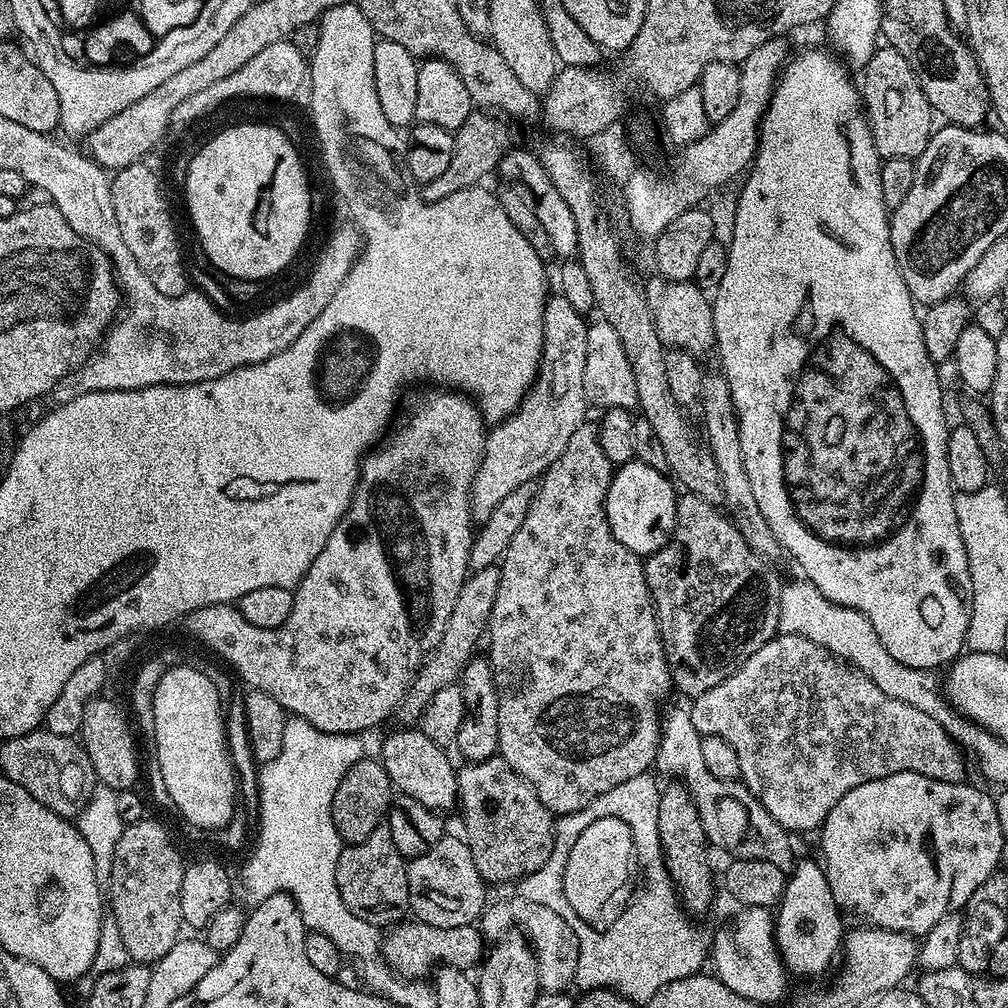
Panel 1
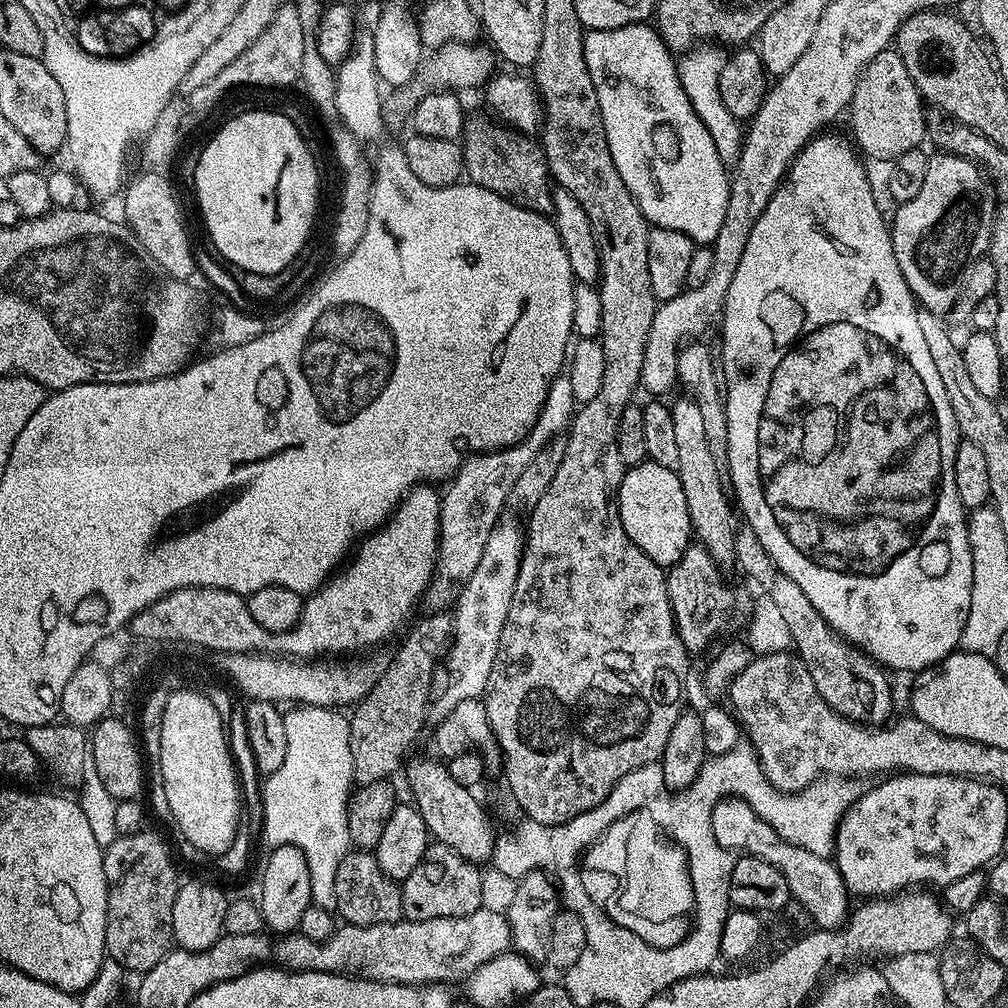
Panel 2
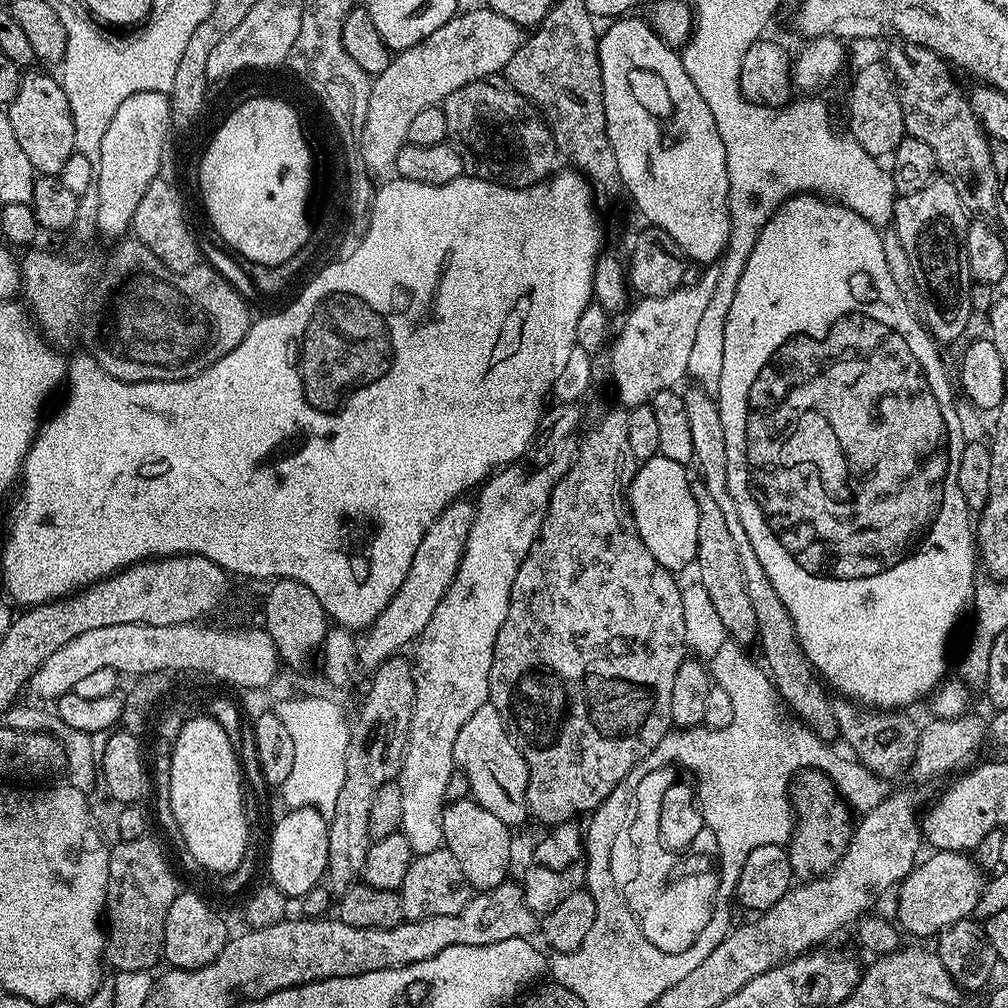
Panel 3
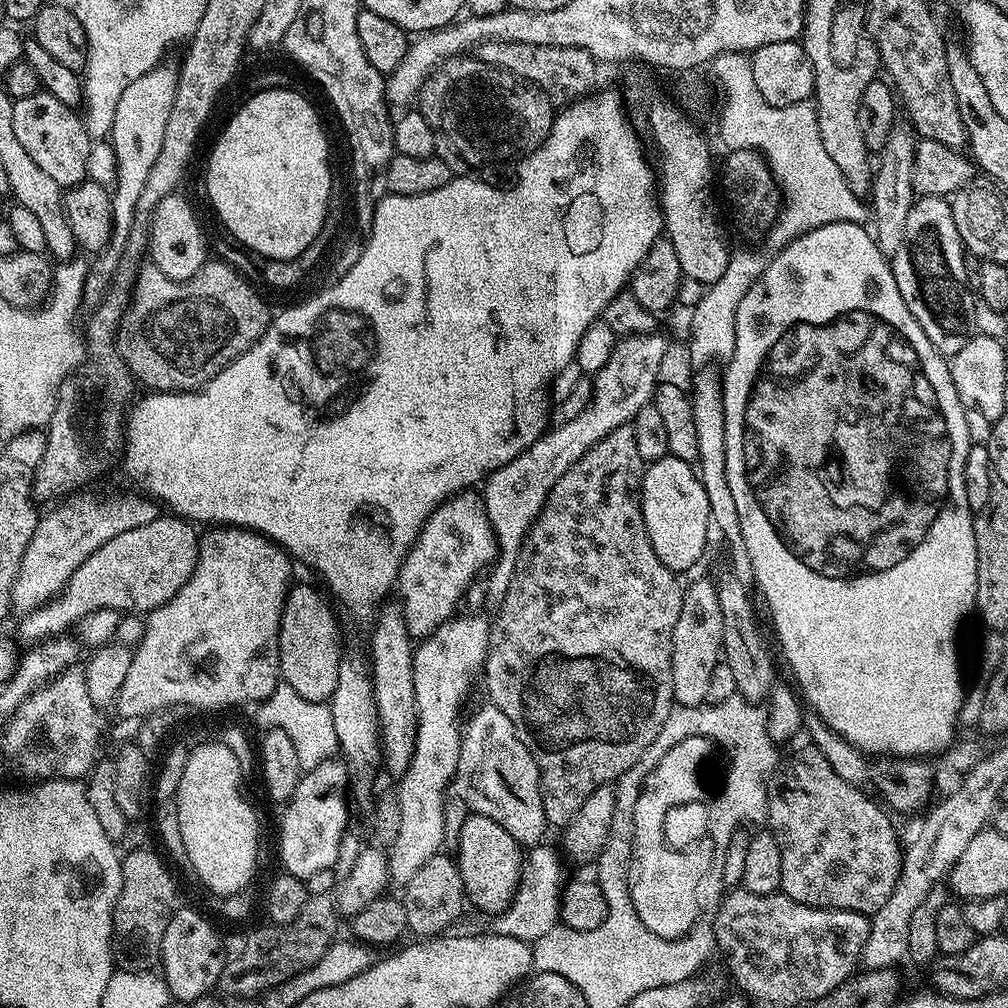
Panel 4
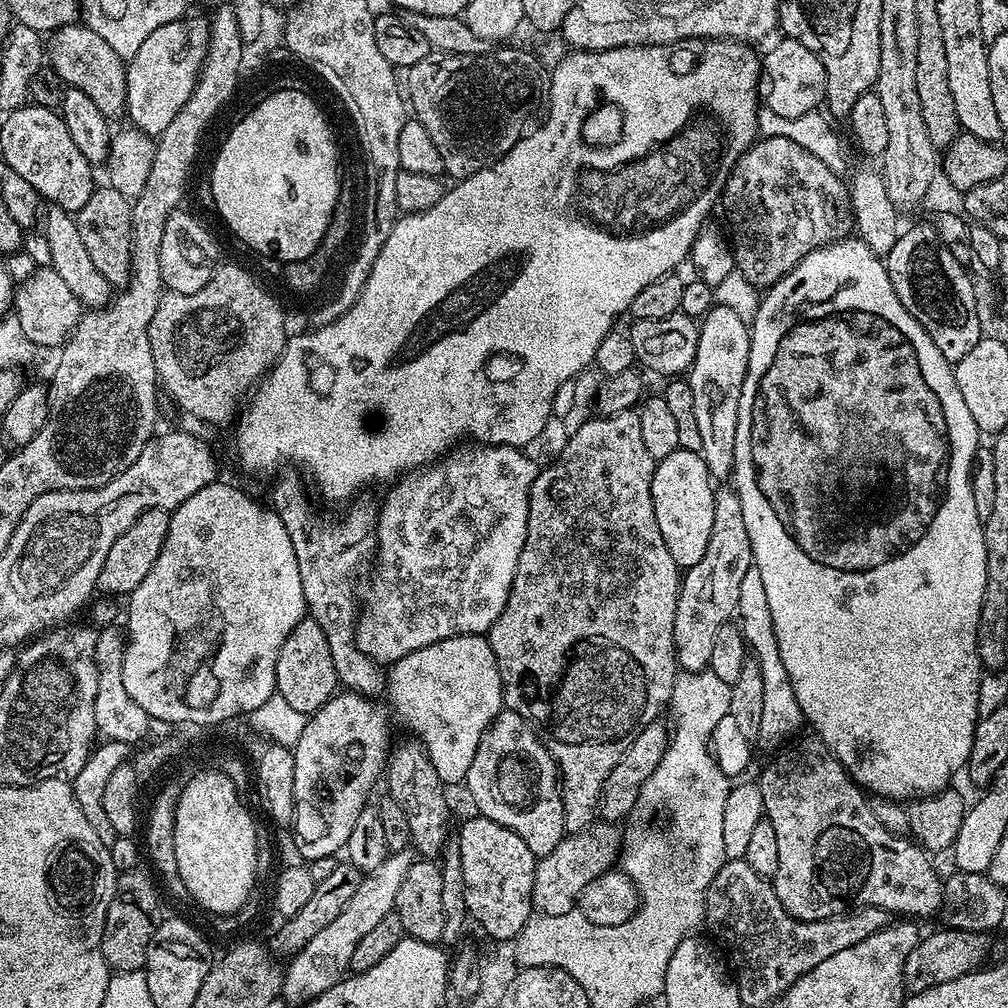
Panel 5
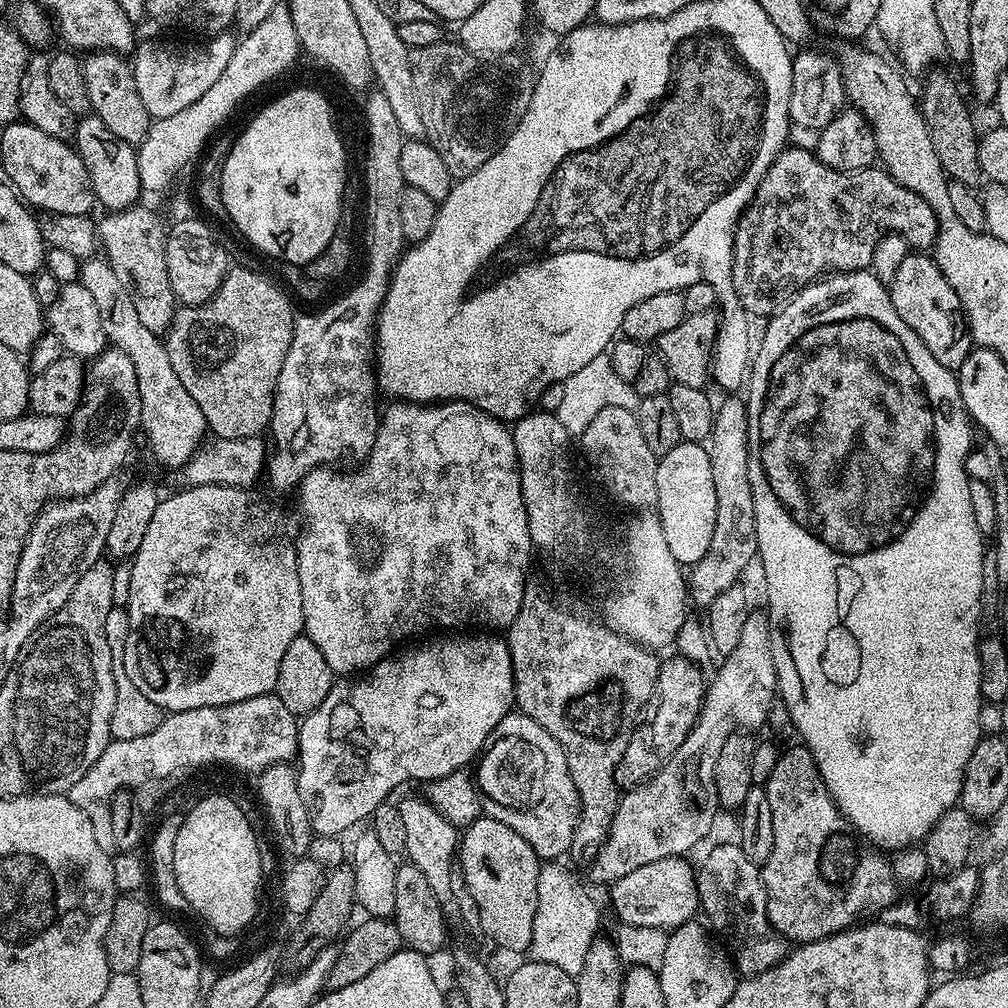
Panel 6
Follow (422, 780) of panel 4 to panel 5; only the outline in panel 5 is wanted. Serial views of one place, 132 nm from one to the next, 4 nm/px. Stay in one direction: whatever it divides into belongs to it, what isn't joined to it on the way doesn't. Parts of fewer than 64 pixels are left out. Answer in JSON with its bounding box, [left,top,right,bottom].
[283,850,413,1006]

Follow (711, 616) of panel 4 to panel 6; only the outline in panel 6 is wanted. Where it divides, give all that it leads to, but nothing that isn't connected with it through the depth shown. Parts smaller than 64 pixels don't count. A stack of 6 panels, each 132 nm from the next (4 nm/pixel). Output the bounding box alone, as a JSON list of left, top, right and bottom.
[687,395,758,606]

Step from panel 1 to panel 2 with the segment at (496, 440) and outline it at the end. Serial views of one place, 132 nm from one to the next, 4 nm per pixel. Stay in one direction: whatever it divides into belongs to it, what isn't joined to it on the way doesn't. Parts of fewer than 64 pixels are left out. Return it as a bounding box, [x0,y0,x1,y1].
[423,374,576,609]

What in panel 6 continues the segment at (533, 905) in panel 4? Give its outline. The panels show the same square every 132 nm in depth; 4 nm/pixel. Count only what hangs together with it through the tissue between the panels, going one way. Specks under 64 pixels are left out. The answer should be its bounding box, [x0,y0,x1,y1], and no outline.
[588,611,778,886]

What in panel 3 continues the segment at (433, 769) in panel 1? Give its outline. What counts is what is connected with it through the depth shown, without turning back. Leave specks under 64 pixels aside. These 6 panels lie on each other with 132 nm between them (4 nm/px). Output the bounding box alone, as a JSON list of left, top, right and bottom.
[442,798,512,892]

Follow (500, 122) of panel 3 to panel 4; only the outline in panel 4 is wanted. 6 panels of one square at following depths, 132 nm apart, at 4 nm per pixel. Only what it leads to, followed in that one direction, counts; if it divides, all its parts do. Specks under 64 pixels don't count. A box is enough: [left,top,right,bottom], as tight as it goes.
[418,54,554,178]

